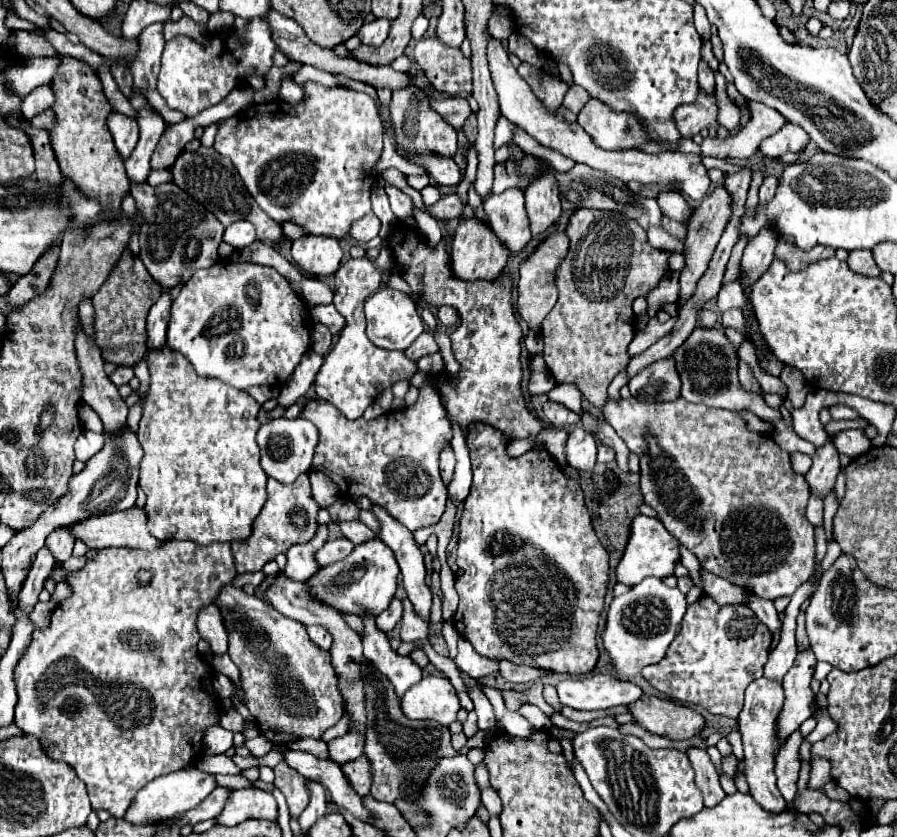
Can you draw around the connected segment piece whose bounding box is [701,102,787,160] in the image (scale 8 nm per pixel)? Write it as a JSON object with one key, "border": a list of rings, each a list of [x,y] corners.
{"border":[[[751,102],[751,118],[749,122],[731,134],[727,140],[719,138],[705,138],[701,142],[701,154],[703,156],[715,156],[715,158],[749,158],[757,148],[759,142],[783,128],[787,120],[771,110],[769,106],[763,106],[759,102]]]}

